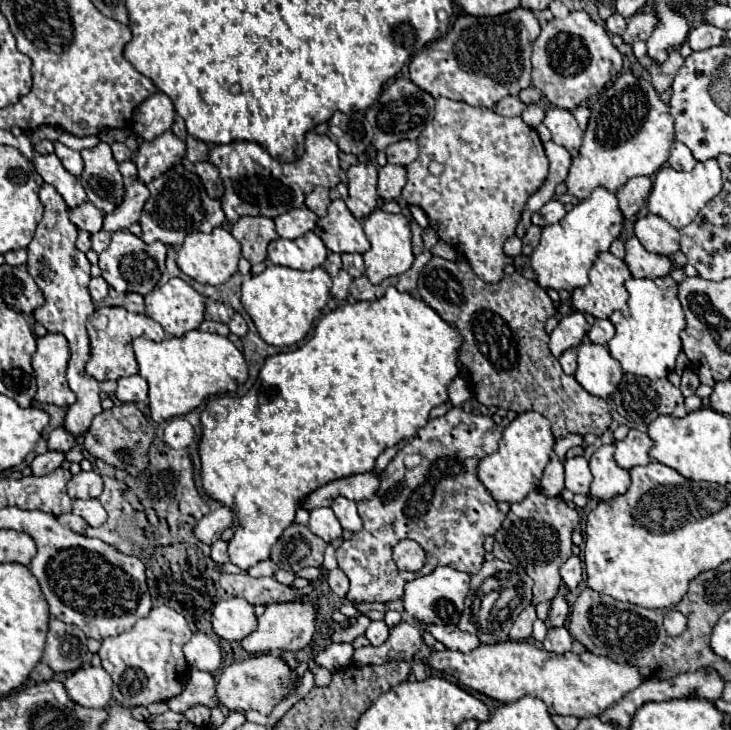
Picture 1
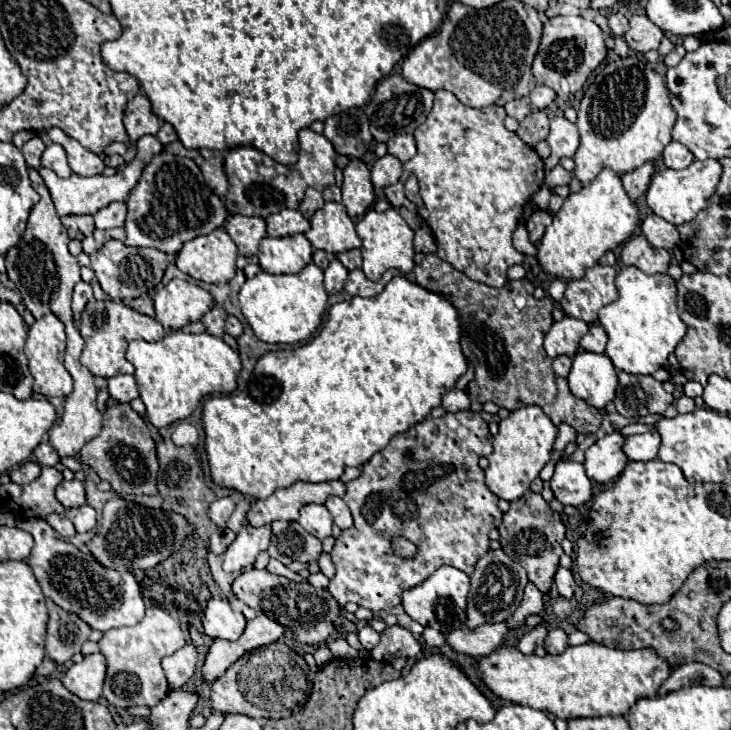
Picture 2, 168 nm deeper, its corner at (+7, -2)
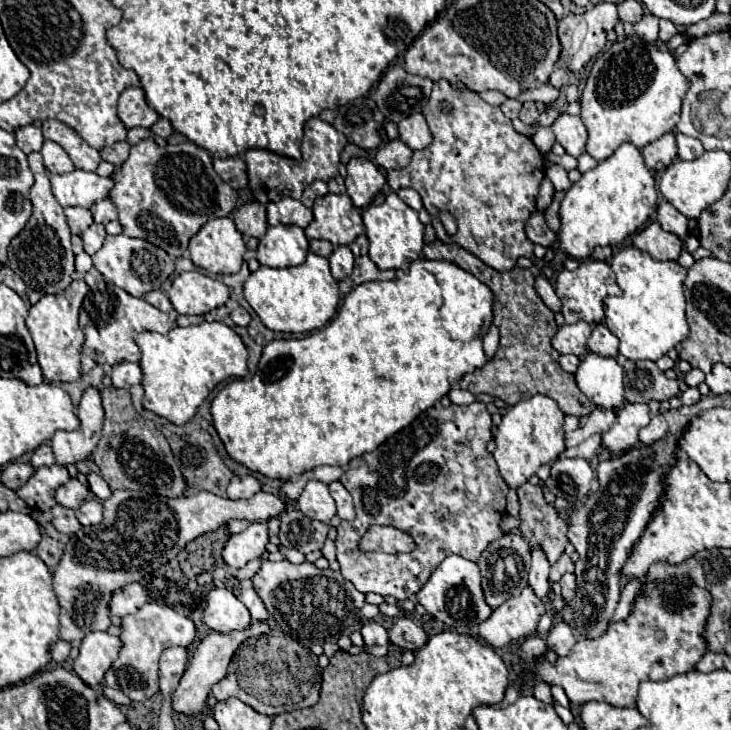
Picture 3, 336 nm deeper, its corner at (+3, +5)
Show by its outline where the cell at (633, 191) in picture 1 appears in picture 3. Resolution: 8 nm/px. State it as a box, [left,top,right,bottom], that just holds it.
[642,134,676,174]

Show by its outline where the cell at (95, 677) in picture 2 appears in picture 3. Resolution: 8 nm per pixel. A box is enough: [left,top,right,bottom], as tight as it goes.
[74,632,118,688]

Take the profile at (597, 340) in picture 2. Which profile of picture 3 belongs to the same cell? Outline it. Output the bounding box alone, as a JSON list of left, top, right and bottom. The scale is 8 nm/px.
[588,322,618,356]

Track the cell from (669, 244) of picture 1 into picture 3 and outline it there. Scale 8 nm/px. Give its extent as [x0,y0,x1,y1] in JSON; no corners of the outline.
[656,202,688,240]

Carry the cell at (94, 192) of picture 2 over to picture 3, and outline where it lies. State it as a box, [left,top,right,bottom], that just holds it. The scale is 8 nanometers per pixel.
[50,170,114,208]

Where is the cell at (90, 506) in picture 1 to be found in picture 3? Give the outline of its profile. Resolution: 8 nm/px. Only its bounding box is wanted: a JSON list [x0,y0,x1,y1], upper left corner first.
[76,498,102,526]

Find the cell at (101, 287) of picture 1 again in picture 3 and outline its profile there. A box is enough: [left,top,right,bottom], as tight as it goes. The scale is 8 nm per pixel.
[26,280,88,384]

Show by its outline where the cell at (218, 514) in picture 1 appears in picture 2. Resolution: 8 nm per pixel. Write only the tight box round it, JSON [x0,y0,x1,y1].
[210,497,236,527]

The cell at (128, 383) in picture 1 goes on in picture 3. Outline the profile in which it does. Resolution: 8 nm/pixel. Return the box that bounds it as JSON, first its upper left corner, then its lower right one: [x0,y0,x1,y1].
[112,362,142,388]

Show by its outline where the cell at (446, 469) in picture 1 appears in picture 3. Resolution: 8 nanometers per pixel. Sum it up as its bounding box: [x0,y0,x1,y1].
[336,402,508,602]

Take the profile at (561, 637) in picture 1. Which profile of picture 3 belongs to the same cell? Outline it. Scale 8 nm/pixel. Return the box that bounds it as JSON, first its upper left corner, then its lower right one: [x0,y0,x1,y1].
[546,622,576,656]

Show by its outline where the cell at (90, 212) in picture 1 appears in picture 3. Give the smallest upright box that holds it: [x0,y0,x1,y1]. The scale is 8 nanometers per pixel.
[64,208,94,234]

